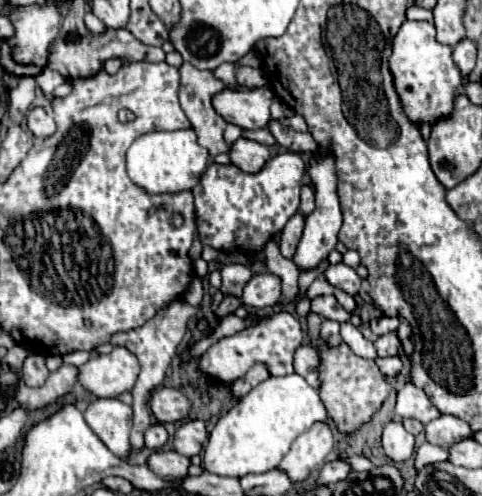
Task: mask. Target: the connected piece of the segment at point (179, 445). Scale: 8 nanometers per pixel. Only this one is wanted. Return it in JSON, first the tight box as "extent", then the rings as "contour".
{"extent":[173,420,207,456],"contour":[[[185,420],[173,434],[173,446],[183,456],[199,454],[205,440],[207,440],[207,430],[203,420]]]}

